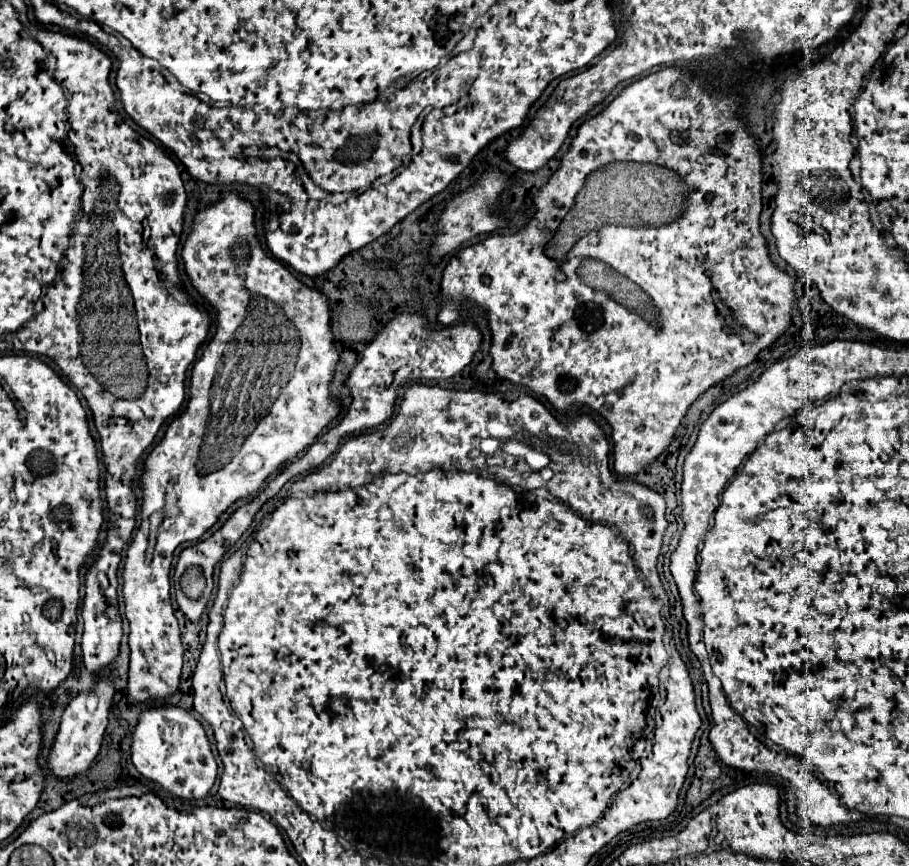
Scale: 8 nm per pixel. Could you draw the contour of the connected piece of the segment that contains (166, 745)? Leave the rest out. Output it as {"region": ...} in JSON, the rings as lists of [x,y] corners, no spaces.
{"region":[[[173,704],[151,706],[141,712],[133,728],[131,760],[145,778],[161,784],[179,798],[205,798],[217,778],[217,762],[205,728],[185,708]]]}

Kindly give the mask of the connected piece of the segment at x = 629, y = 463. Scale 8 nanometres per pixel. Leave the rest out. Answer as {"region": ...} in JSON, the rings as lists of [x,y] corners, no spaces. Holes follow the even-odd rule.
{"region":[[[665,68],[659,72],[653,72],[633,84],[629,84],[599,116],[587,120],[581,124],[577,136],[571,142],[571,148],[567,150],[567,154],[561,160],[561,168],[551,176],[551,180],[547,182],[547,186],[541,188],[541,192],[535,196],[535,204],[537,204],[537,214],[533,216],[533,220],[529,222],[529,226],[517,234],[495,234],[485,238],[483,242],[477,242],[465,250],[461,250],[457,256],[451,258],[451,262],[447,264],[445,272],[443,272],[443,280],[441,280],[441,298],[445,300],[445,306],[439,312],[439,322],[449,326],[459,318],[459,304],[461,300],[473,300],[477,304],[481,304],[487,312],[489,312],[489,324],[491,324],[491,334],[493,334],[493,344],[491,344],[491,356],[493,356],[493,370],[505,378],[511,380],[513,384],[521,384],[527,386],[531,392],[545,396],[555,410],[559,412],[569,412],[571,408],[579,408],[579,406],[589,406],[591,410],[599,412],[603,418],[607,418],[607,422],[613,428],[613,442],[615,442],[615,472],[621,476],[633,476],[639,470],[643,470],[647,464],[651,464],[661,452],[665,452],[669,448],[669,444],[673,442],[673,434],[677,430],[677,426],[681,424],[683,416],[687,414],[689,406],[713,384],[725,380],[727,376],[731,376],[735,370],[751,364],[755,360],[755,356],[767,348],[769,344],[775,342],[777,336],[781,336],[789,324],[791,324],[791,310],[793,304],[797,300],[795,296],[795,282],[781,272],[769,258],[767,254],[767,246],[765,246],[765,238],[759,232],[759,214],[761,214],[761,156],[755,148],[755,140],[751,136],[751,132],[747,130],[747,126],[739,120],[737,116],[737,106],[739,100],[733,96],[719,96],[717,94],[709,94],[709,90],[705,88],[705,80],[701,76],[691,76],[691,74],[681,74],[677,68]],[[613,162],[651,162],[663,168],[673,170],[675,174],[681,176],[683,184],[689,188],[687,190],[687,208],[683,210],[683,214],[679,214],[673,222],[665,224],[665,226],[623,226],[623,224],[607,224],[599,230],[593,230],[589,236],[583,236],[579,242],[575,242],[575,246],[567,252],[565,260],[555,262],[553,258],[549,258],[545,254],[545,246],[547,242],[553,238],[557,226],[561,224],[561,220],[567,216],[567,212],[571,210],[575,196],[581,192],[581,188],[585,186],[585,180],[591,172],[605,168],[607,164]],[[583,258],[595,258],[601,260],[605,264],[609,264],[613,270],[617,270],[621,276],[627,276],[629,280],[633,280],[639,286],[651,286],[651,304],[660,314],[661,327],[643,320],[639,314],[627,310],[625,306],[621,306],[619,302],[615,302],[607,292],[603,290],[593,290],[591,286],[583,284],[583,280],[577,276],[577,268],[581,266]],[[561,270],[565,274],[565,280],[555,280],[555,272]]]}

